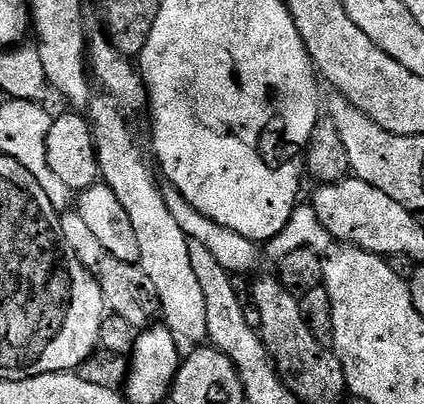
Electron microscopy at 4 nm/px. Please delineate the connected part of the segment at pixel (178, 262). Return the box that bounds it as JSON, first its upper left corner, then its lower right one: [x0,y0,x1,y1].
[88,33,208,344]

